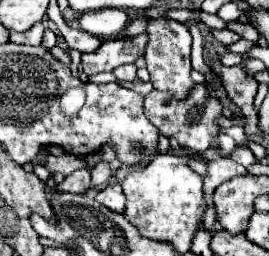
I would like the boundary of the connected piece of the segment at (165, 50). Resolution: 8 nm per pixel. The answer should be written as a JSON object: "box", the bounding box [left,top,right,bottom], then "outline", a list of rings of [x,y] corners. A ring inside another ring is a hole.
{"box":[145,18,195,100],"outline":[[[151,18],[147,26],[147,36],[149,42],[145,48],[145,60],[153,88],[171,92],[177,100],[187,98],[195,88],[195,82],[191,78],[191,34],[187,26],[169,18]]]}

